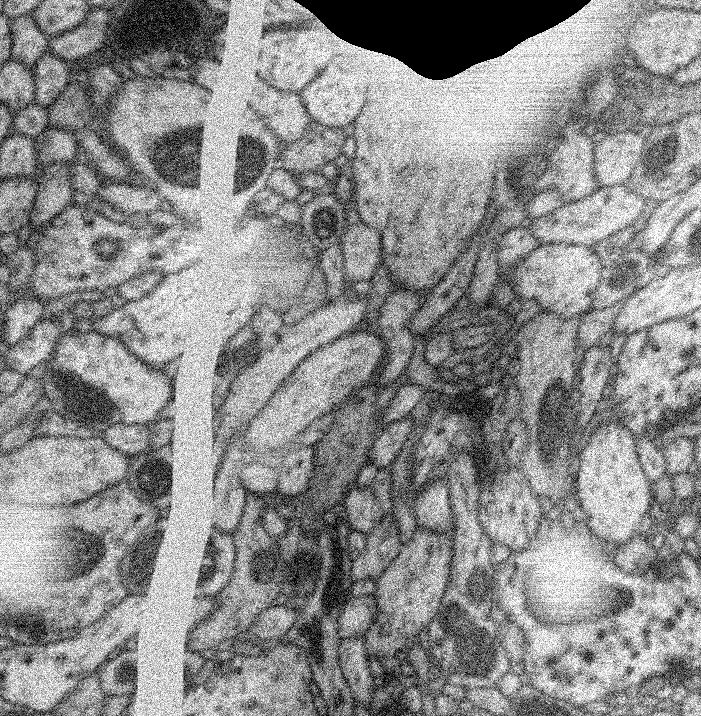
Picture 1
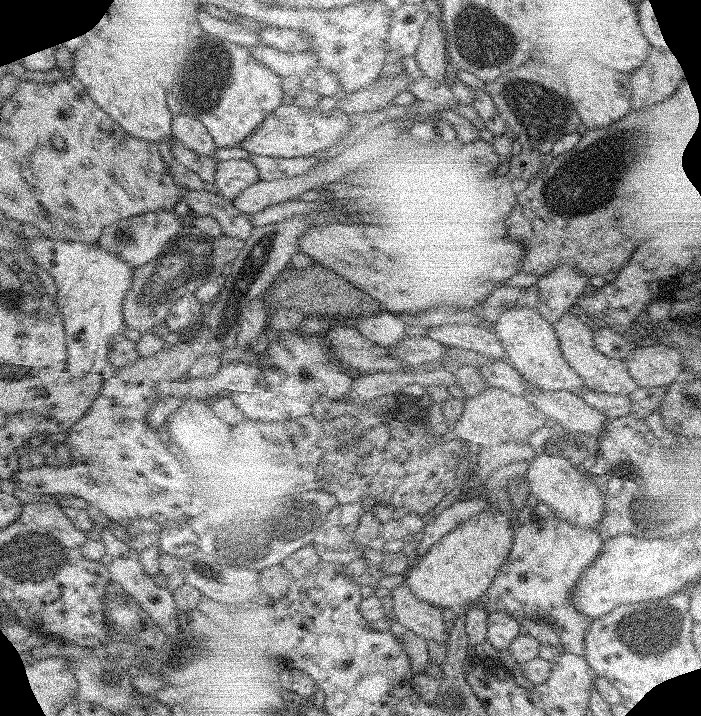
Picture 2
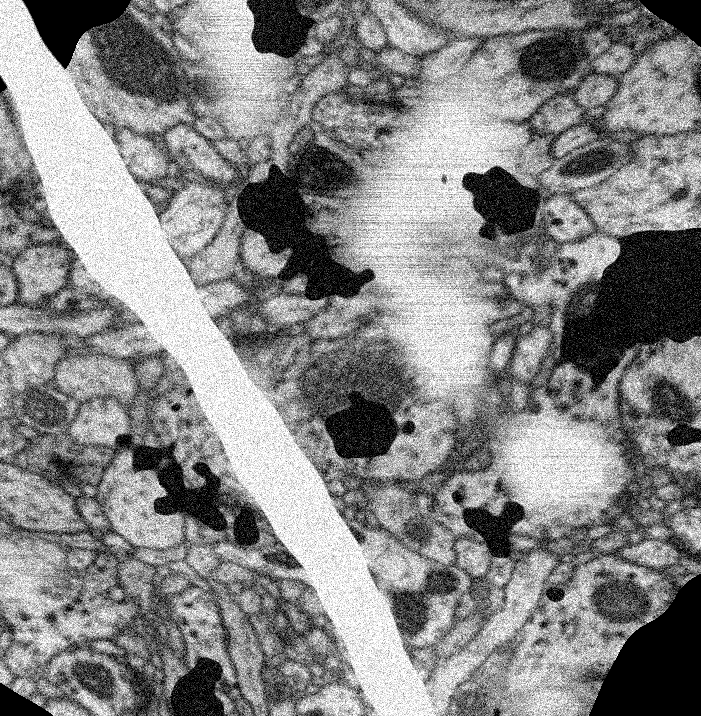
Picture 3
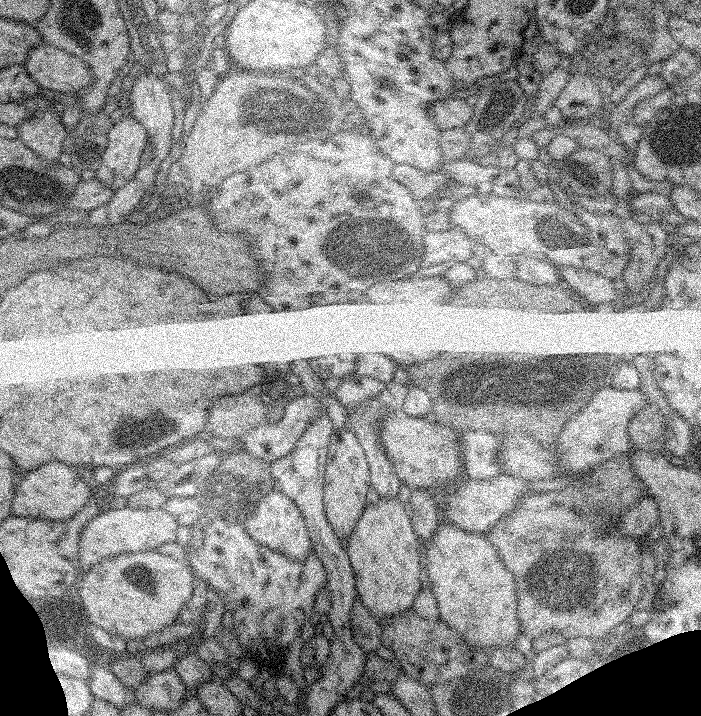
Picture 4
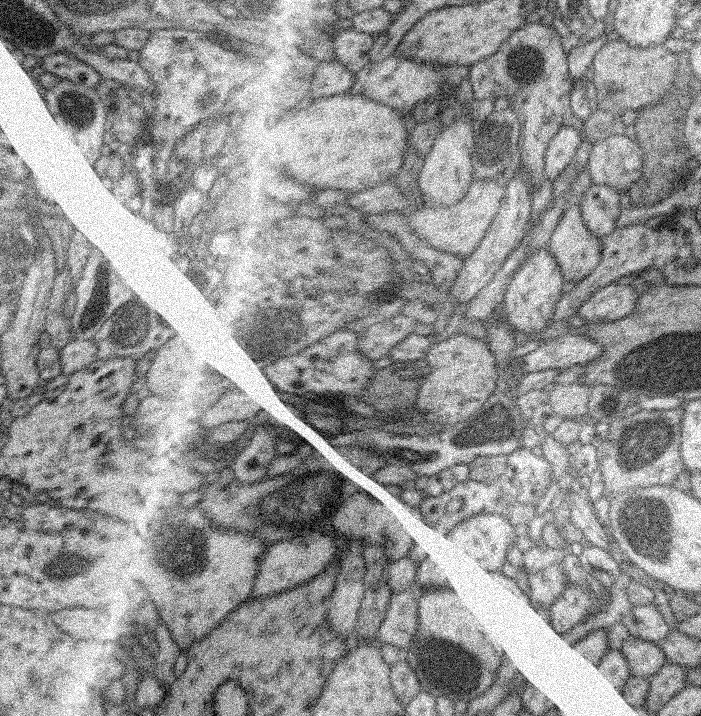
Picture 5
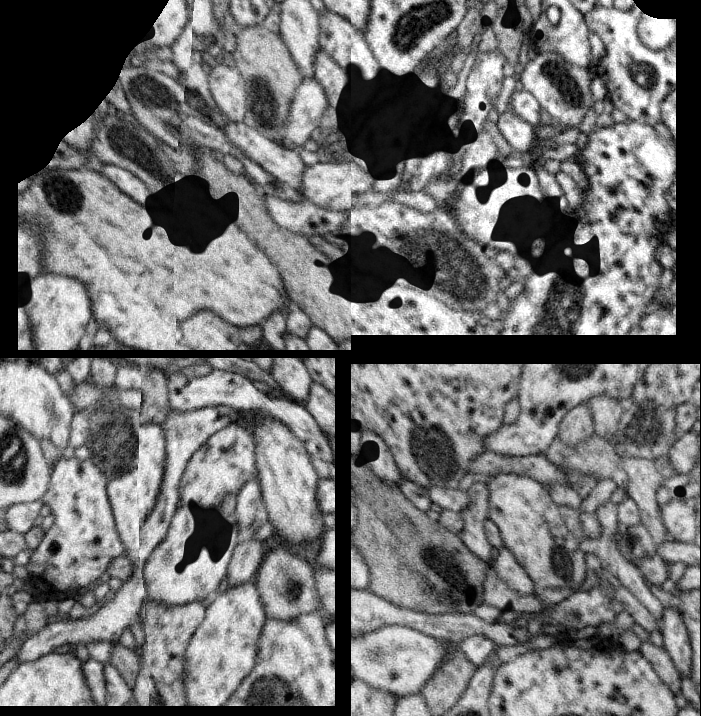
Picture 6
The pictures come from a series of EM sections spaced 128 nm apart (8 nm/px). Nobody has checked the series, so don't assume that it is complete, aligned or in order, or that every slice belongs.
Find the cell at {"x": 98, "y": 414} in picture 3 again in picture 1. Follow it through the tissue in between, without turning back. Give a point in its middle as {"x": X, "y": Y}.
{"x": 679, "y": 292}

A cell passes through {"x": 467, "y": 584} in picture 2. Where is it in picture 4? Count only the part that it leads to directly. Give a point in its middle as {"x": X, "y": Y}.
{"x": 265, "y": 33}

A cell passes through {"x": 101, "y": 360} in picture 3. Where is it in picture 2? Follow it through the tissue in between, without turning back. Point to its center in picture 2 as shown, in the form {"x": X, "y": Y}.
{"x": 492, "y": 418}

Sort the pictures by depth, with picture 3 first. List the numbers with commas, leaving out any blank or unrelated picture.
3, 5, 2, 1, 6, 4

